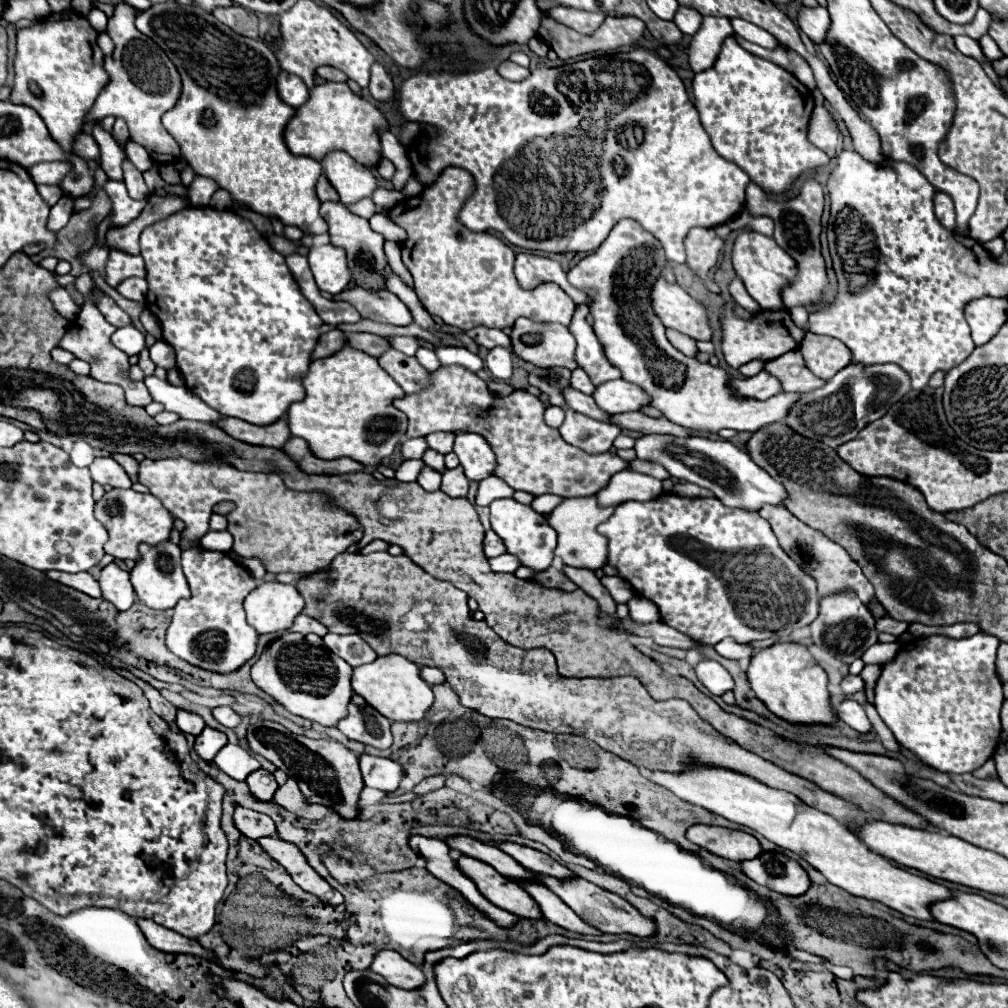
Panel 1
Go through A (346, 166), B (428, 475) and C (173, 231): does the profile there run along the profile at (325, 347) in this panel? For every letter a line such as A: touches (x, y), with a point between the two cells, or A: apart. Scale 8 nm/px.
A: apart
B: apart
C: touches (314, 347)

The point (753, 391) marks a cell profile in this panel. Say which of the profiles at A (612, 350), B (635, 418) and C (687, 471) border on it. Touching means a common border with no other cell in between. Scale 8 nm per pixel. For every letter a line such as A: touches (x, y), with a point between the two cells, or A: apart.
A: touches (747, 397)
B: apart
C: apart

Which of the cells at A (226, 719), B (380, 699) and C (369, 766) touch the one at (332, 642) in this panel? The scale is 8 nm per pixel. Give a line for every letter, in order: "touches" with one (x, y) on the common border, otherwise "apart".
A: apart
B: touches (366, 663)
C: apart

